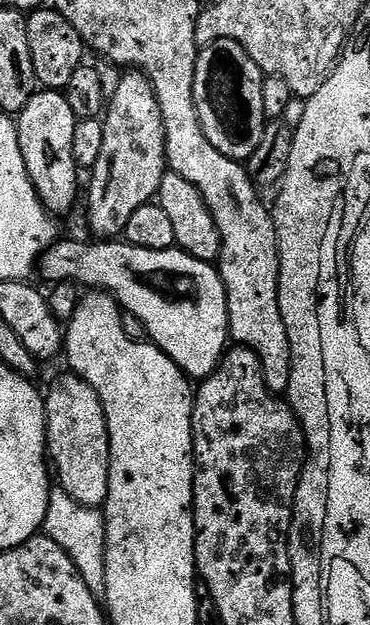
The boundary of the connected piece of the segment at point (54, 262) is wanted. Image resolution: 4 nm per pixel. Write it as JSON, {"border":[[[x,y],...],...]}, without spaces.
{"border":[[[57,239],[56,243],[41,252],[38,276],[48,280],[49,285],[71,280],[85,289],[107,292],[116,299],[125,313],[133,315],[144,324],[147,339],[161,348],[184,371],[185,376],[196,382],[207,380],[208,375],[220,364],[230,347],[228,303],[219,271],[209,261],[194,258],[177,247],[170,250],[142,250],[127,242],[92,243],[96,244]]]}

